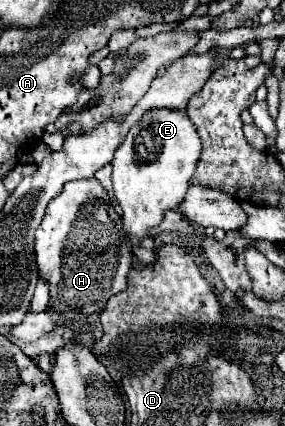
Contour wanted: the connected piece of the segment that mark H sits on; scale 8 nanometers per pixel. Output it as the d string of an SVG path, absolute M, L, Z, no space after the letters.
M89 178L67 182L63 192L49 202L45 218L35 232L35 258L39 278L43 278L49 284L47 312L57 314L65 324L79 322L83 316L101 312L111 296L127 288L127 274L133 258L131 246L125 238L125 232L121 230L121 218L113 210L109 196L105 188L99 184L99 180Z

